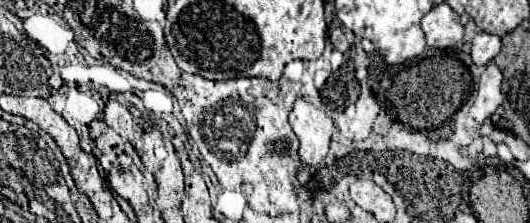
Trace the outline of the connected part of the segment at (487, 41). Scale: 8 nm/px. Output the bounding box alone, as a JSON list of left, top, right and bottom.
[471,33,501,65]

